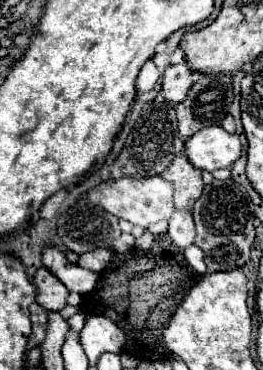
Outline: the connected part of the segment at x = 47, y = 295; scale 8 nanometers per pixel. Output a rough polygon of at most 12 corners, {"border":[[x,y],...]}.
{"border":[[44,266],[32,280],[44,310],[66,306],[66,286]]}

